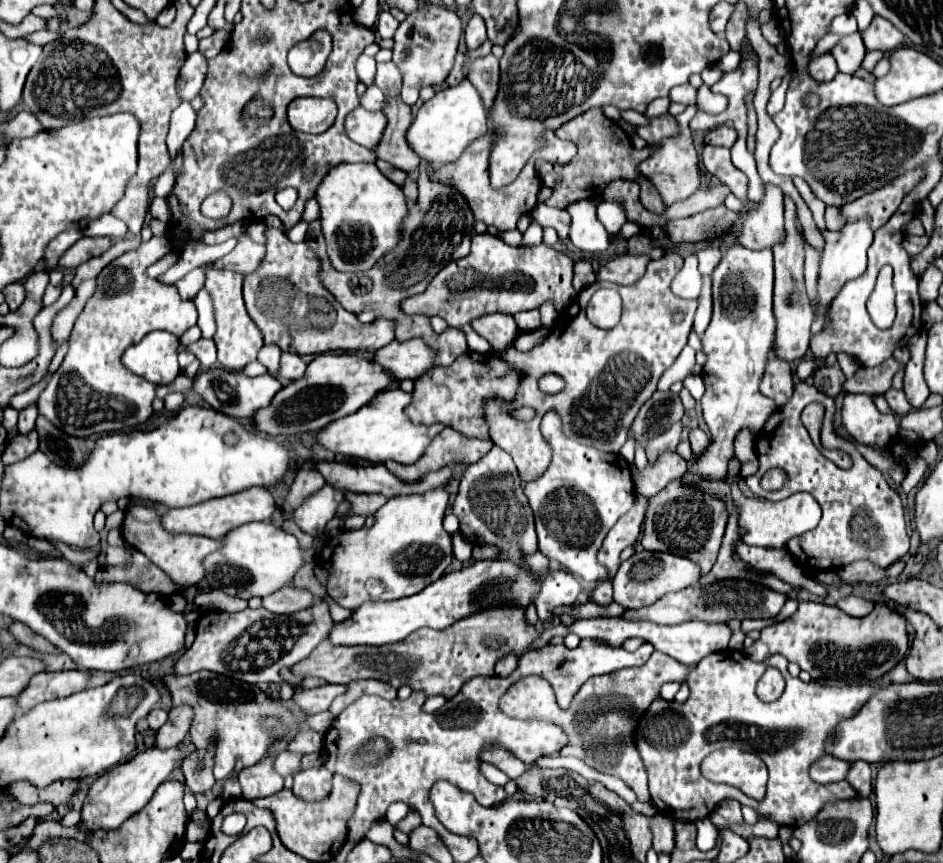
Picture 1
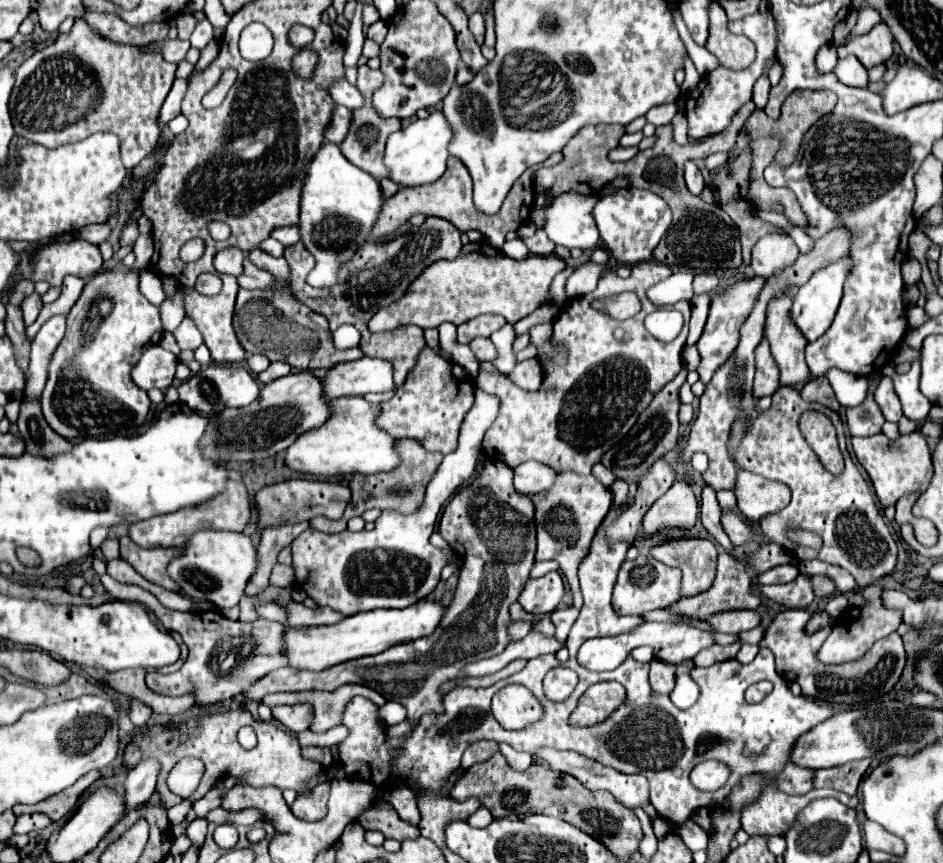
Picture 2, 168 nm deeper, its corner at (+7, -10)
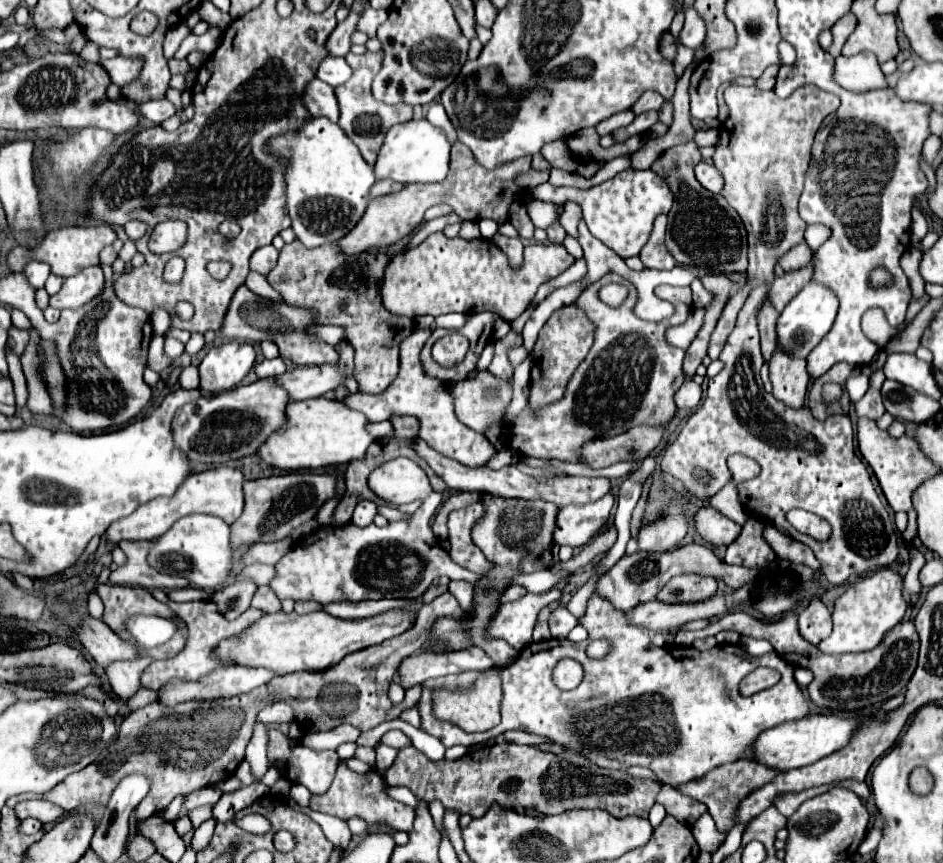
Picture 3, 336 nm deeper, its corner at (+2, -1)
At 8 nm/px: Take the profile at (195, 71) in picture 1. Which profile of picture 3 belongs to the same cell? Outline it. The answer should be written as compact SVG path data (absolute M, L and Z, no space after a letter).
M165 98L165 100L153 100L145 104L137 104L137 114L141 118L147 118L153 124L161 124L163 120L171 118L175 114L175 106Z

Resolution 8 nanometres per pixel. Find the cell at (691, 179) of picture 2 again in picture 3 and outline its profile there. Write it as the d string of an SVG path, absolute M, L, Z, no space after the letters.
M699 162L697 168L695 168L695 176L697 176L697 180L701 182L703 188L707 188L713 194L721 194L723 178L721 178L721 172L713 164Z

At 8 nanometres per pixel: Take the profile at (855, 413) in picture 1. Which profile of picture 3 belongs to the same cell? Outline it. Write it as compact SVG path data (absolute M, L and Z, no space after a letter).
M879 370L871 376L871 386L867 394L855 404L857 416L867 416L871 420L877 420L885 414L885 406L881 402L881 384L885 382L885 374Z

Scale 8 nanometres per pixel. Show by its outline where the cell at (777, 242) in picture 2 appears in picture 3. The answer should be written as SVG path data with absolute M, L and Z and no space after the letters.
M799 244L795 248L791 248L781 260L779 266L789 272L789 270L799 270L801 266L807 266L811 262L811 254L809 254L809 246L807 244Z

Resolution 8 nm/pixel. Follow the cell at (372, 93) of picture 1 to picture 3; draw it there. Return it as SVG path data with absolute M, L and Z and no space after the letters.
M327 56L321 60L315 78L321 78L323 82L327 82L329 86L341 86L351 78L351 68L347 66L345 58L337 58L337 56Z

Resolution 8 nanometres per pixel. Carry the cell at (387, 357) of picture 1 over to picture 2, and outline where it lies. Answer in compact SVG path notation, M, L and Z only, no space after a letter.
M362 357L358 361L340 363L326 373L324 381L326 381L326 395L330 399L396 389L392 363L376 357Z

